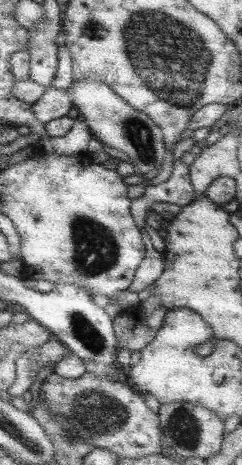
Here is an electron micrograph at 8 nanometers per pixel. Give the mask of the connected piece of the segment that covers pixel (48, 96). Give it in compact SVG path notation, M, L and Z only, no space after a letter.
M52 86L48 87L46 92L31 104L34 116L44 125L66 116L72 107L72 99L67 90L56 89Z

